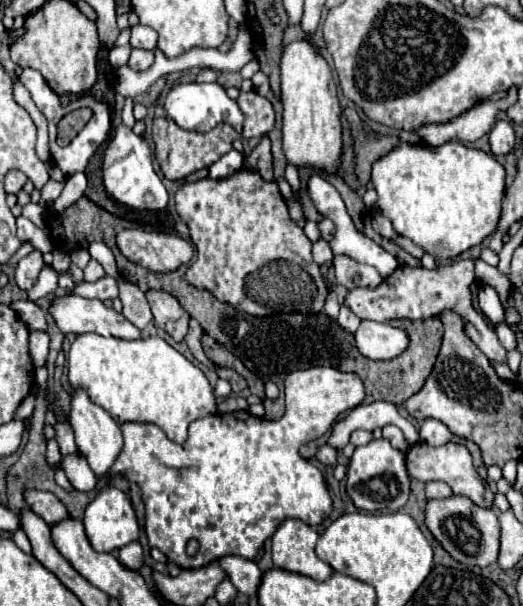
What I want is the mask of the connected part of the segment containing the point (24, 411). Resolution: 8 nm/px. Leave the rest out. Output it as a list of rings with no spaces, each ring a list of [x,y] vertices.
[[[29,394],[23,402],[21,402],[21,406],[19,406],[19,410],[17,410],[17,414],[15,414],[15,418],[27,418],[31,412],[33,412],[33,408],[35,408],[35,396],[33,394]]]

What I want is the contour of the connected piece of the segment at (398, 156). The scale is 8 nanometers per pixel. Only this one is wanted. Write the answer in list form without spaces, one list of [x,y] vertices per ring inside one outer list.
[[[449,140],[435,148],[403,142],[373,164],[371,182],[379,194],[379,210],[393,222],[397,234],[411,238],[437,260],[455,258],[491,236],[497,228],[501,200],[505,196],[505,168],[493,158],[493,154],[469,148],[459,140]]]

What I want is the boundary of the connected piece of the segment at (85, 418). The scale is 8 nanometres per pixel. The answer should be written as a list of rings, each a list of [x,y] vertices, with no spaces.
[[[73,388],[71,390],[71,416],[69,416],[69,424],[75,430],[75,442],[79,452],[87,458],[91,470],[101,476],[107,472],[107,468],[111,468],[111,464],[115,462],[115,458],[119,456],[121,448],[123,448],[123,436],[119,430],[119,424],[101,408],[95,406],[87,392],[83,388]]]

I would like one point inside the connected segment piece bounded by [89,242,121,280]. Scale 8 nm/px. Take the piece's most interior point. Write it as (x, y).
(98, 250)

